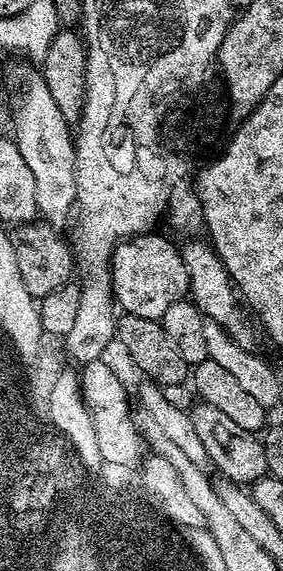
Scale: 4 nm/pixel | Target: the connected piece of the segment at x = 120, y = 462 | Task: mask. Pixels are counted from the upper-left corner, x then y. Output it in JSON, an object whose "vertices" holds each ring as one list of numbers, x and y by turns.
{"vertices":[[98,358,86,363,79,374,79,383,85,408,89,408,89,416,93,416,93,428,97,432,97,444,101,448,103,462,112,462,115,466,131,466,139,461,142,463,145,458,144,437,137,425,136,415,133,412,131,415,127,390,122,380,111,371,107,360]]}

